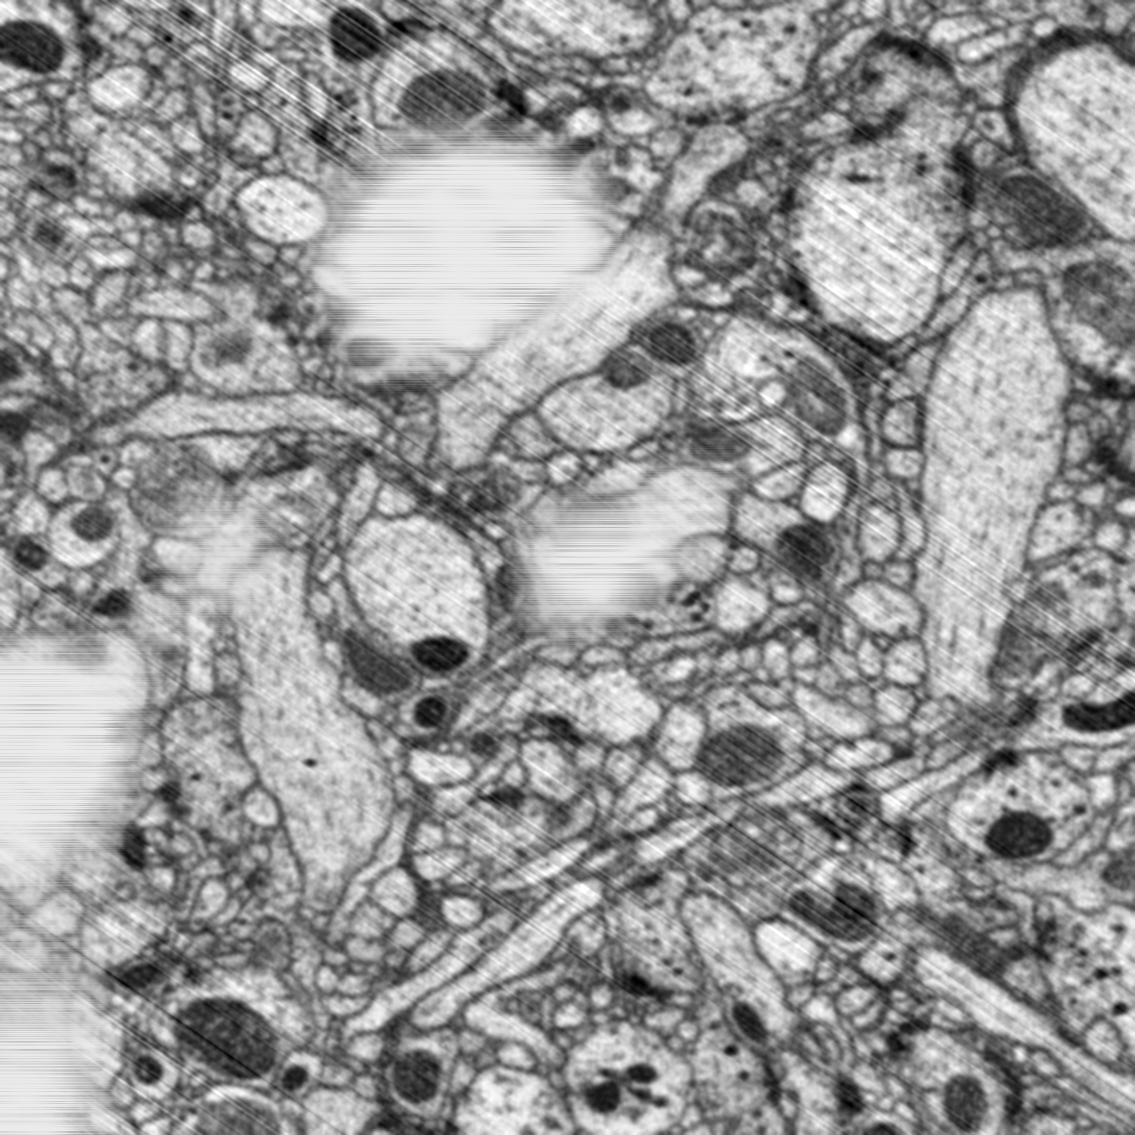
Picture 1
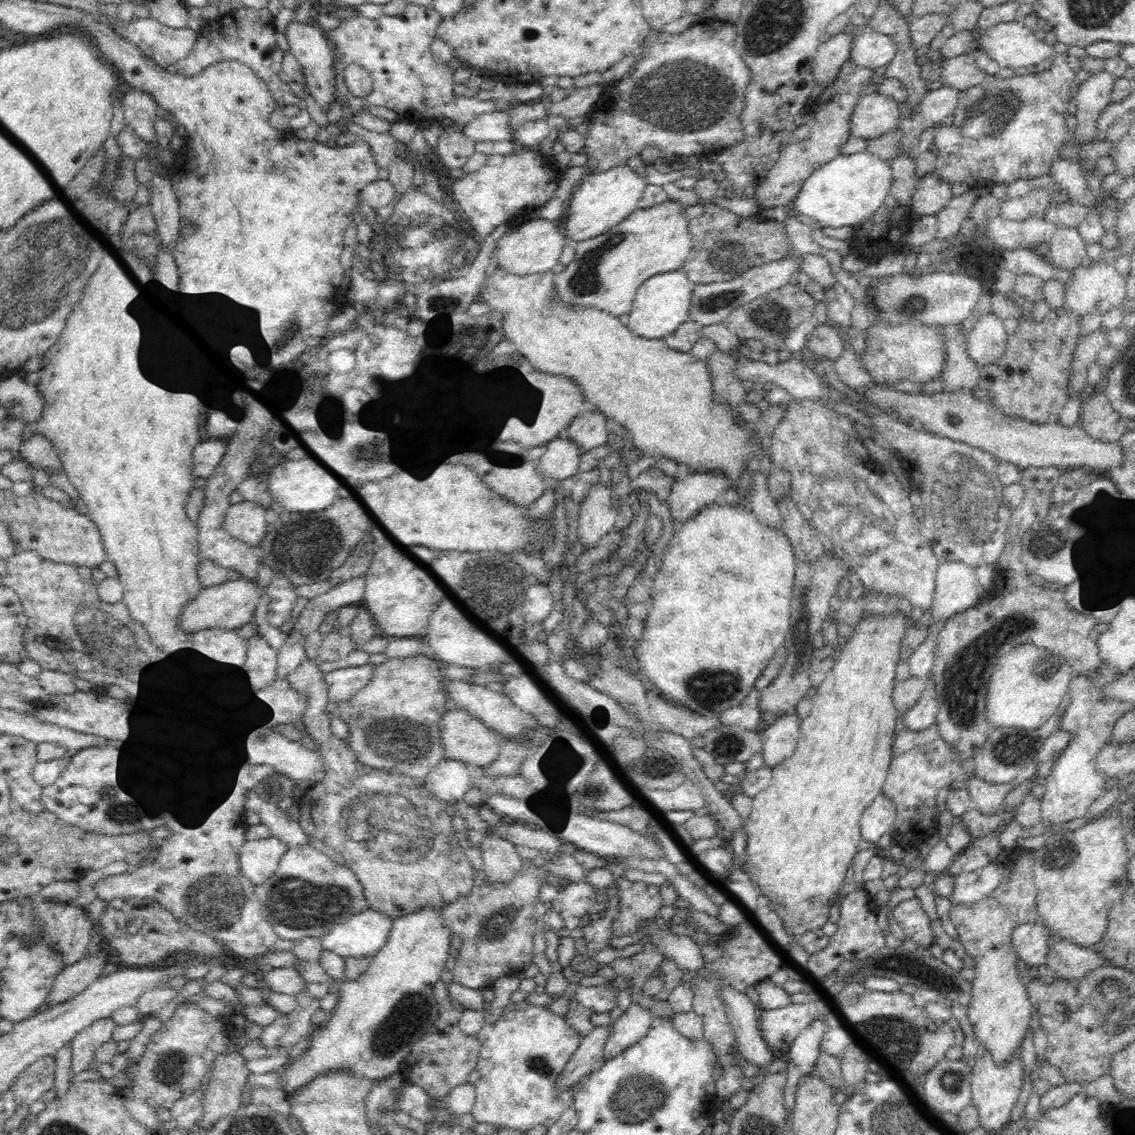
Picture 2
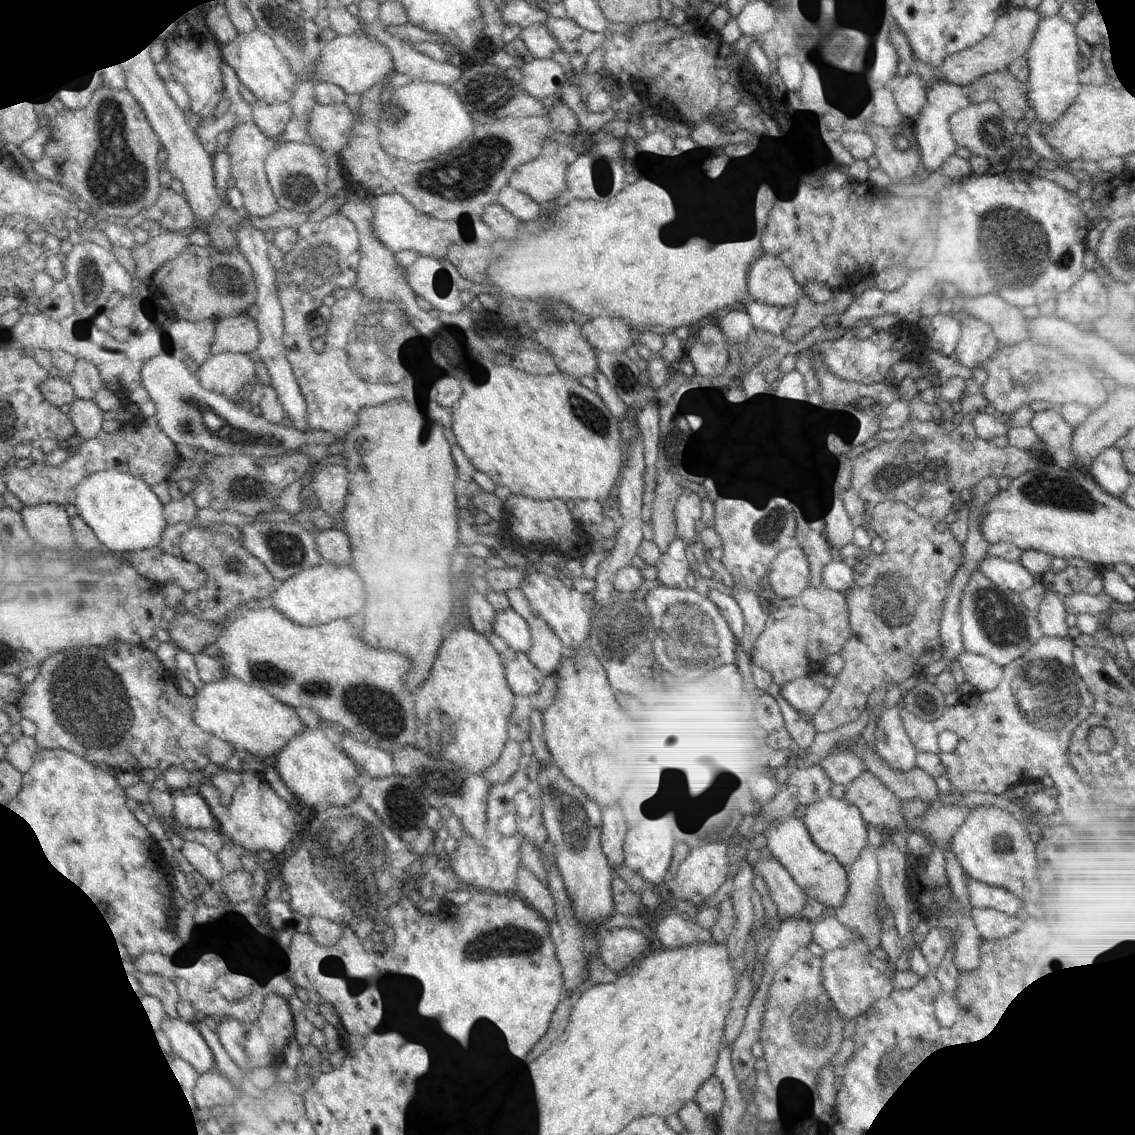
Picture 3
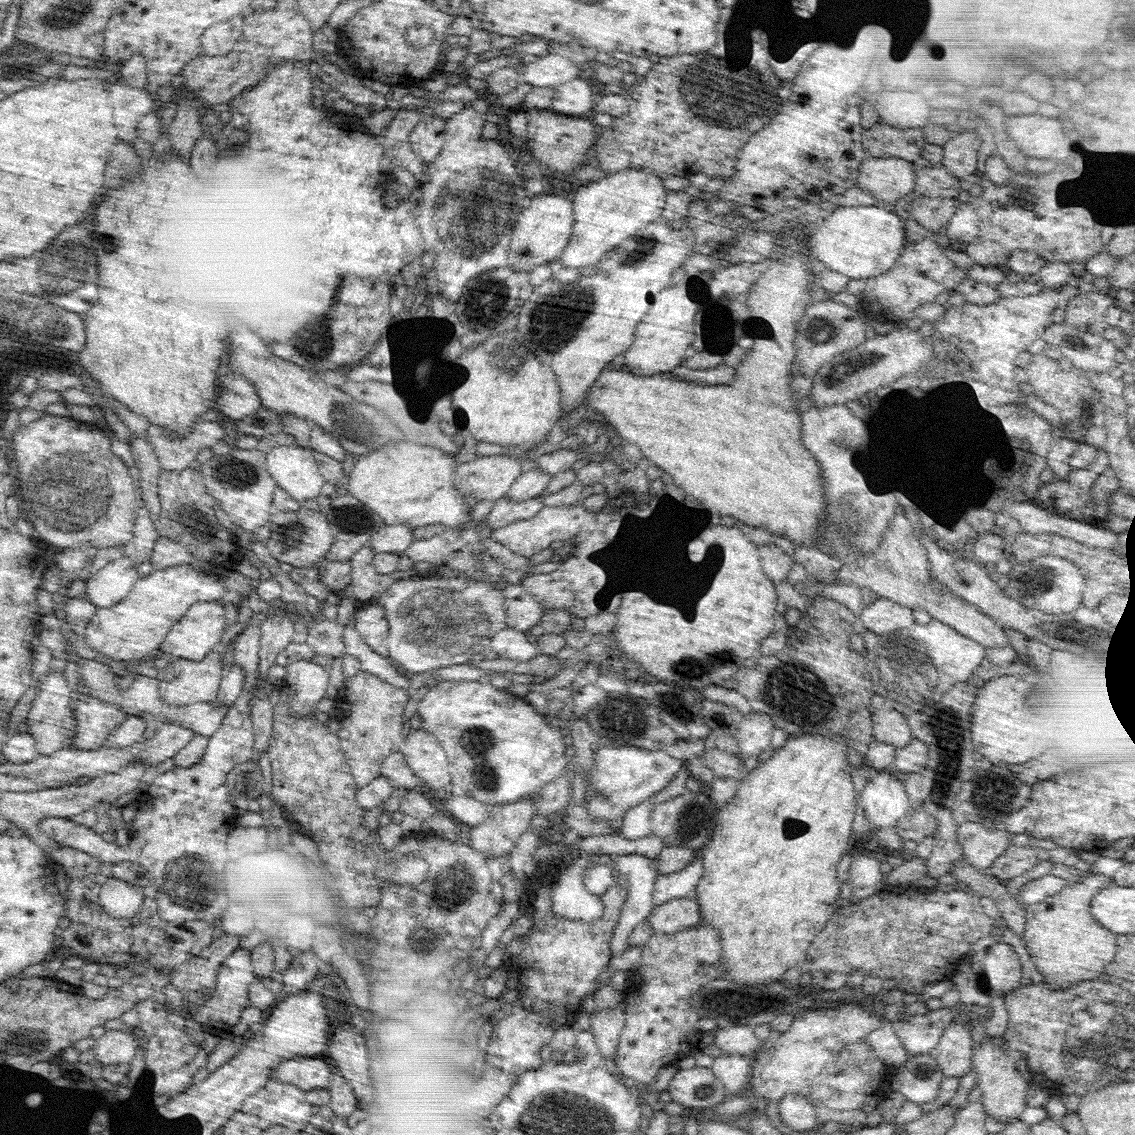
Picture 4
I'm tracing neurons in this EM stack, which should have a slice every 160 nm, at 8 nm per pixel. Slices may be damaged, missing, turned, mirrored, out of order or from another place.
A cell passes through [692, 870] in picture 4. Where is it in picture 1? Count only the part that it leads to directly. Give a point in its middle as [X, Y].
[462, 912]

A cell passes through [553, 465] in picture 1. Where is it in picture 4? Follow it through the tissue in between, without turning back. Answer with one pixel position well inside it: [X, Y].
[531, 483]

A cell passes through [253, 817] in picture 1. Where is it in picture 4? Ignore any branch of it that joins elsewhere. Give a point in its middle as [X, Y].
[884, 801]

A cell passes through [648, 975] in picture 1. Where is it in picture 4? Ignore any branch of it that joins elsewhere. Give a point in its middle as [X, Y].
[412, 944]

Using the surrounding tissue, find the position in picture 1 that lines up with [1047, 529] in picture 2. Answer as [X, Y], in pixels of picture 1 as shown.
[94, 510]

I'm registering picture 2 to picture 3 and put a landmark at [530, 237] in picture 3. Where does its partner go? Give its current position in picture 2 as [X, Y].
[879, 722]

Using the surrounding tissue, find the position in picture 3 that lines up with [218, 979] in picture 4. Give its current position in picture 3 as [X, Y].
[1102, 615]

